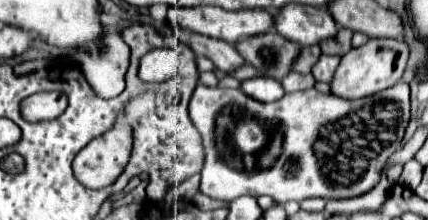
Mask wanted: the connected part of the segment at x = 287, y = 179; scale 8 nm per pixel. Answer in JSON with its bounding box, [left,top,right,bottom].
[190,82,410,204]

